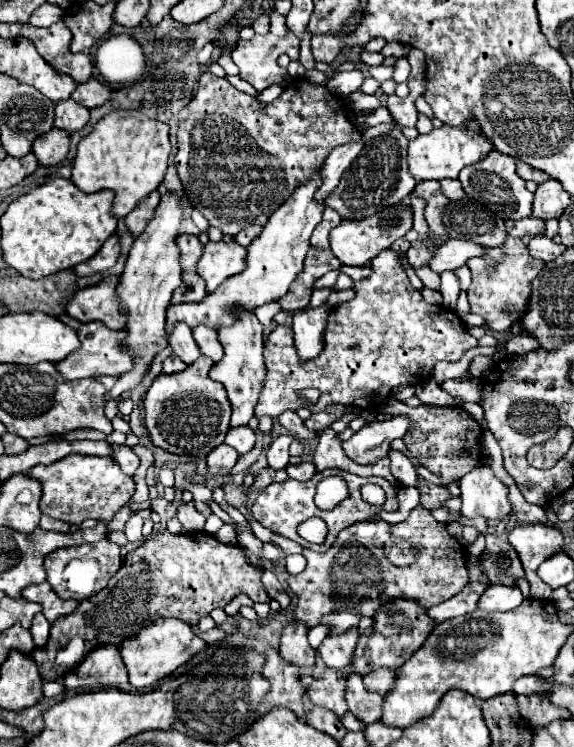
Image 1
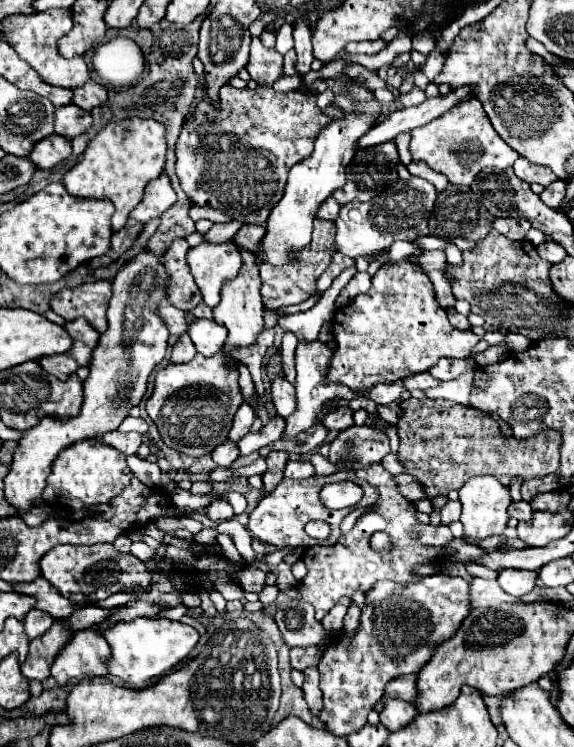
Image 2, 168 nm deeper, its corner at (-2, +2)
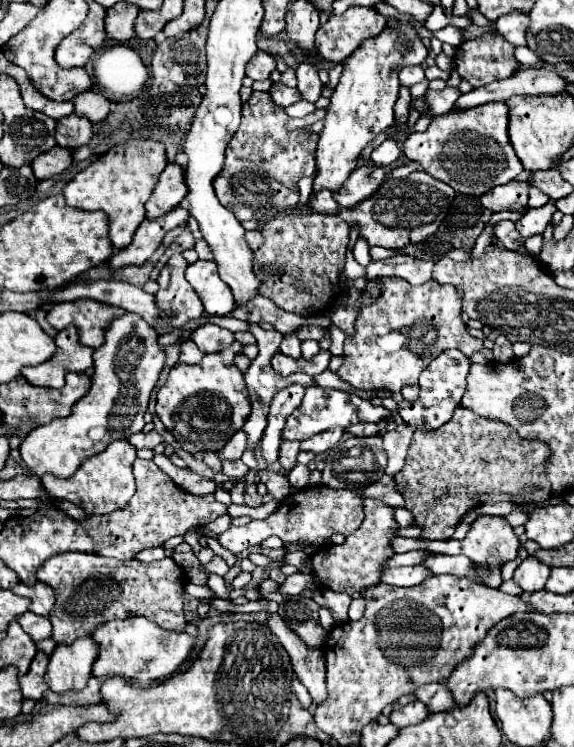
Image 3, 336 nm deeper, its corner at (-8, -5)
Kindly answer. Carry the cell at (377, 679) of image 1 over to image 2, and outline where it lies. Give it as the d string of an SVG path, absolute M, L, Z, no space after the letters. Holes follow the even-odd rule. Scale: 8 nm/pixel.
M408 674L402 678L394 678L386 684L386 694L384 698L400 698L406 702L414 702L418 690L416 690L416 676Z

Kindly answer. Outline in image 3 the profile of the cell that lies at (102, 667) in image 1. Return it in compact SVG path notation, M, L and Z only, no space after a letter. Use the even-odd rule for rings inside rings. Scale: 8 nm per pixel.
M92 635L76 639L70 645L58 645L50 655L48 671L44 675L46 685L54 693L84 689L84 685L92 677L92 665L98 653L100 645L92 641Z

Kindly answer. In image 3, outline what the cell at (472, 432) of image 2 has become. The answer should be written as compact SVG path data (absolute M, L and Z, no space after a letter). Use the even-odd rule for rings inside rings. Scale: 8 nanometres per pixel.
M456 407L456 413L448 423L434 431L418 429L414 431L412 445L408 449L404 469L394 477L398 491L406 499L406 507L414 513L414 521L424 529L424 539L450 539L454 527L462 519L462 515L476 505L496 503L496 501L512 501L516 505L540 503L546 501L550 491L550 481L546 477L550 449L544 441L522 439L510 425L494 419L482 419L476 413Z

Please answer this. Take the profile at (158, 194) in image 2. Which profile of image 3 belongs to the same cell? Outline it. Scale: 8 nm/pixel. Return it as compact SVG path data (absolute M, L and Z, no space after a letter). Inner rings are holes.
M170 163L160 175L160 181L156 183L150 199L146 201L146 217L156 219L166 215L168 211L180 205L186 193L188 193L188 187L184 183L182 167L176 163Z

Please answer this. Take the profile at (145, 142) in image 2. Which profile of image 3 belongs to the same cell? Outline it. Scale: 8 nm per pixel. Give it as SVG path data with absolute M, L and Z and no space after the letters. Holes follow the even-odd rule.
M128 139L114 145L90 167L80 171L72 183L64 187L64 199L70 207L104 211L110 217L110 241L114 249L122 249L132 243L132 237L144 219L144 203L148 201L160 173L168 165L166 147L154 139Z

